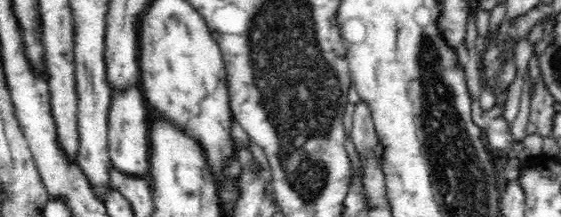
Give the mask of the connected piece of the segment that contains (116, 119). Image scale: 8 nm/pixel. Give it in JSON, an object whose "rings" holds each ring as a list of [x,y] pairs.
{"rings":[[[140,87],[116,91],[108,112],[108,153],[112,166],[132,178],[149,178],[149,105]]]}

